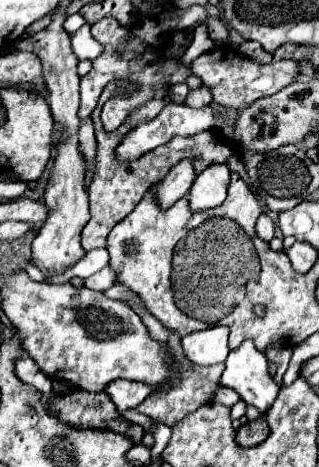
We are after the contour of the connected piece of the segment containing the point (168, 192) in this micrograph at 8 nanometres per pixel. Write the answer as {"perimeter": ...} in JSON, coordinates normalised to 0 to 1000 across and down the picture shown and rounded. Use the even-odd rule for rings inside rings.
{"perimeter":[[[577,343],[577,347],[558,347],[533,368],[527,377],[495,394],[489,403],[489,424],[495,424],[495,437],[508,445],[527,445],[539,441],[552,428],[564,428],[571,420],[589,415],[602,390],[614,381],[614,368],[608,368],[608,343]]]}

